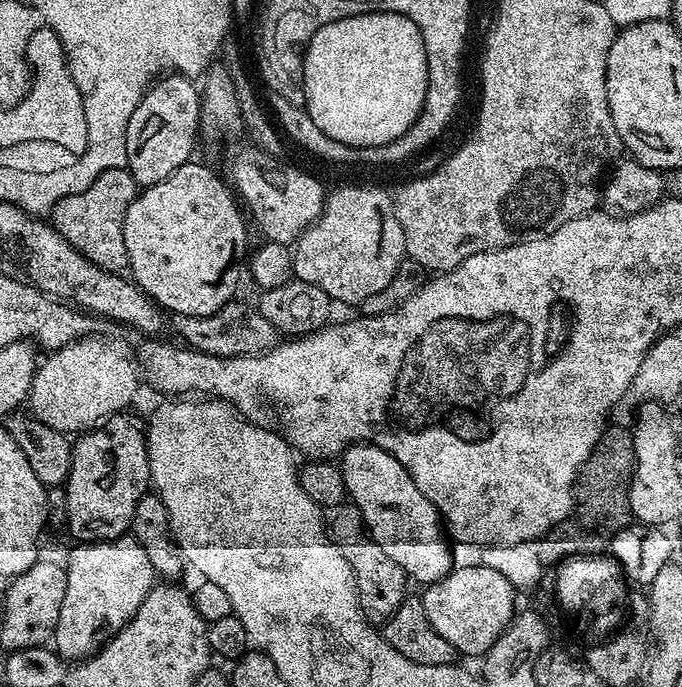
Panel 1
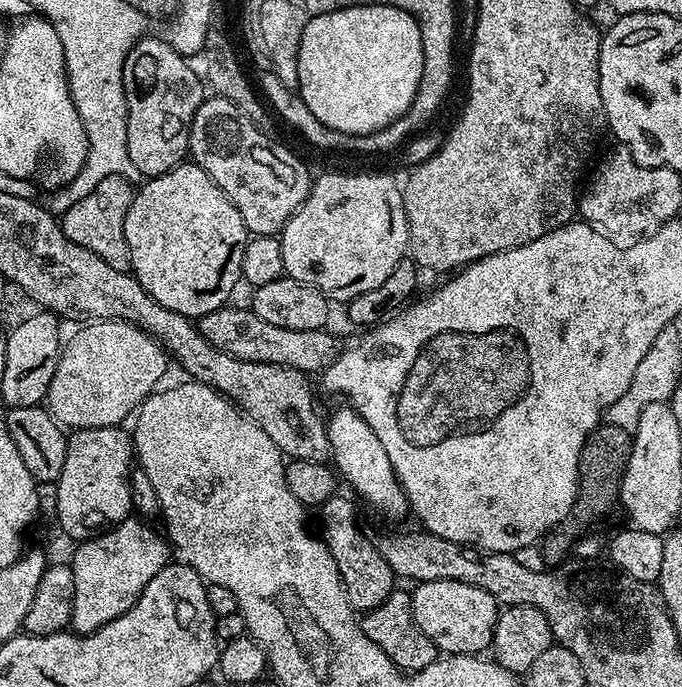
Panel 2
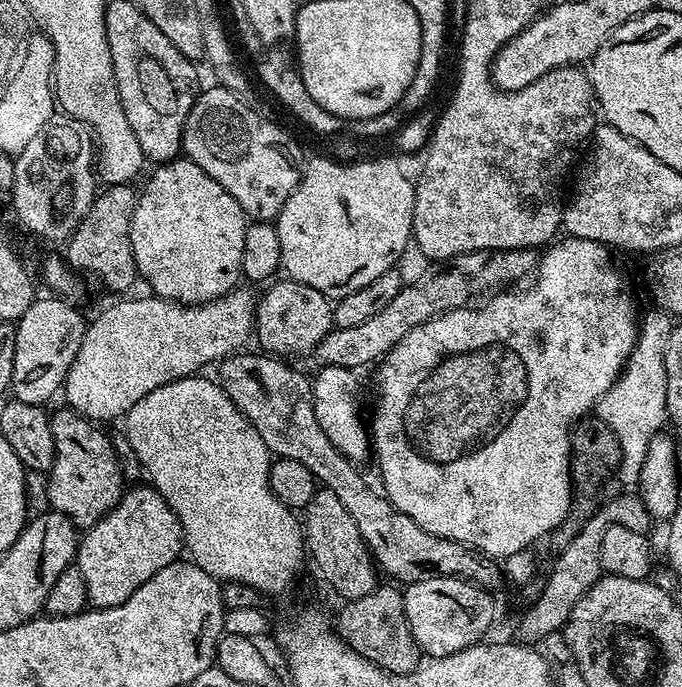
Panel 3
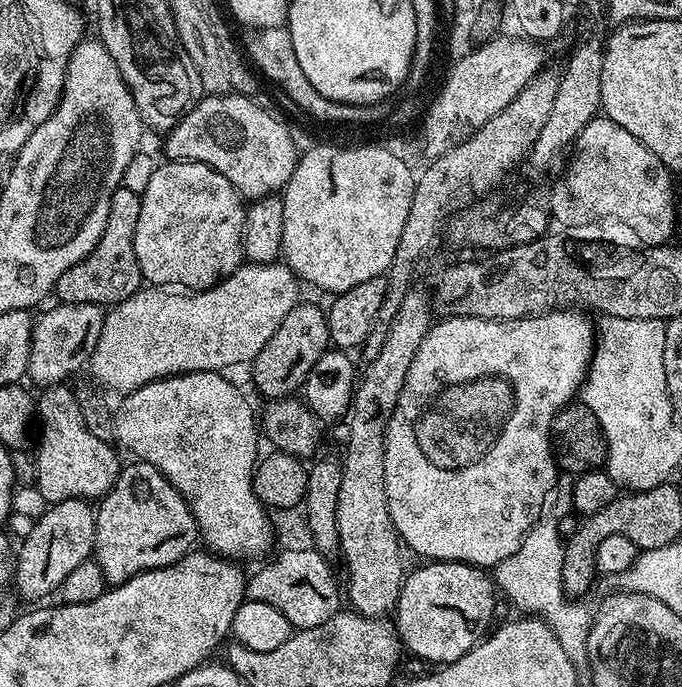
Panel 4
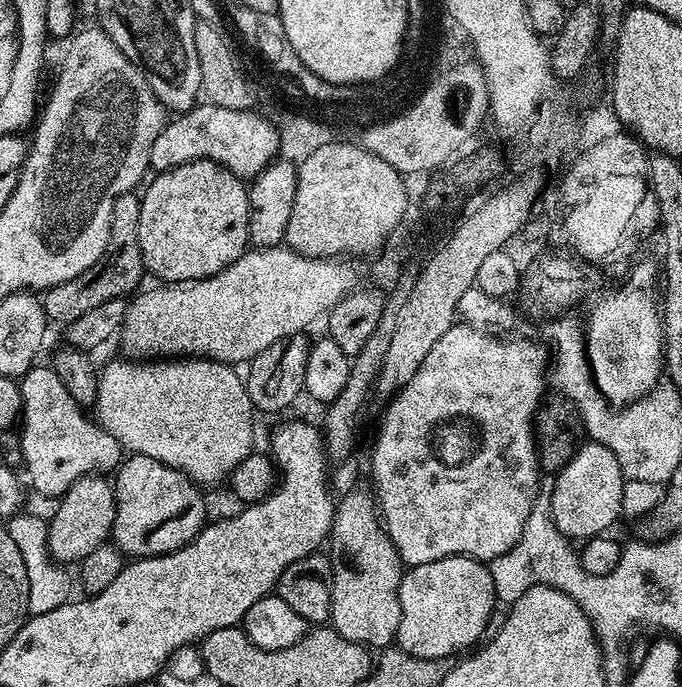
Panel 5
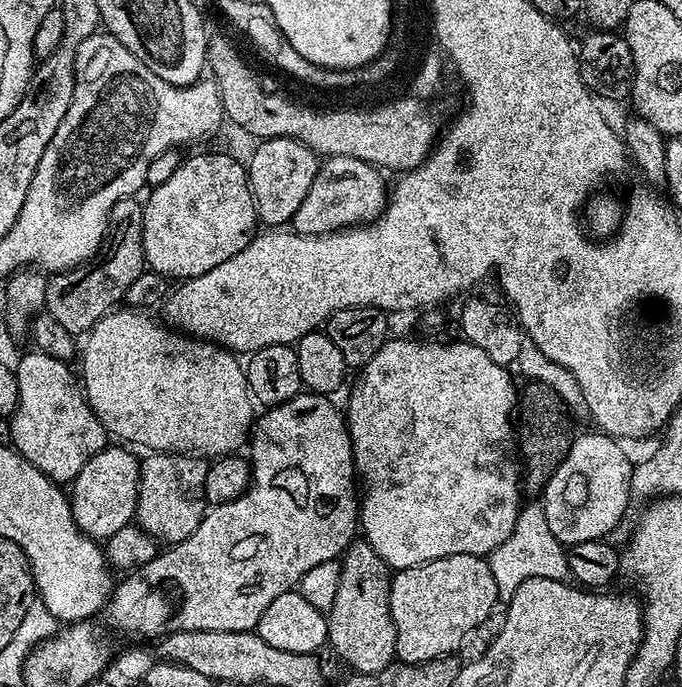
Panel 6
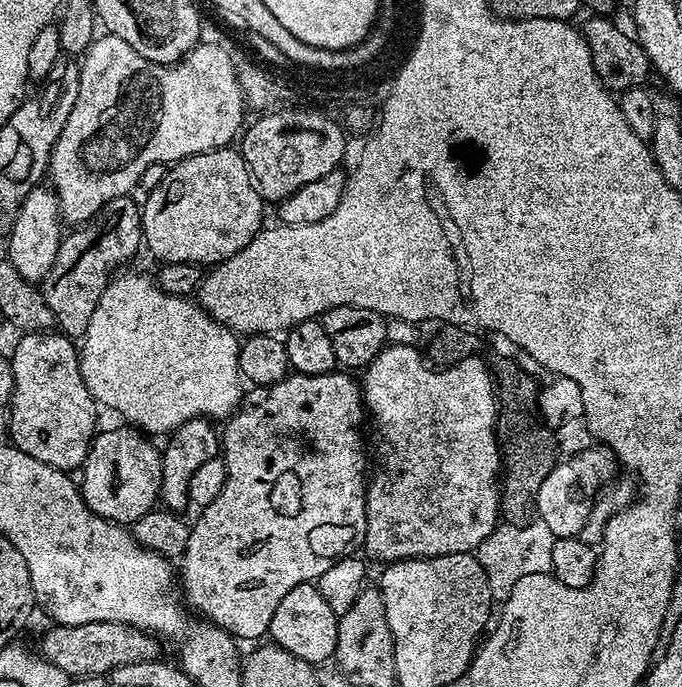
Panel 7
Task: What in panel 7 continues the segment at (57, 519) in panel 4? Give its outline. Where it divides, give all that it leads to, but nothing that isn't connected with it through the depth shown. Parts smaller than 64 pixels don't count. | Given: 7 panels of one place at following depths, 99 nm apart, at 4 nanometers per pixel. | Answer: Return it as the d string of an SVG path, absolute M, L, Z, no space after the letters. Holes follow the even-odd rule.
M131 426L119 427L97 431L92 437L82 469L84 481L81 479L78 487L86 506L90 506L94 514L121 526L130 526L142 518L142 514L157 507L162 482L162 452L148 441L151 439L145 433Z

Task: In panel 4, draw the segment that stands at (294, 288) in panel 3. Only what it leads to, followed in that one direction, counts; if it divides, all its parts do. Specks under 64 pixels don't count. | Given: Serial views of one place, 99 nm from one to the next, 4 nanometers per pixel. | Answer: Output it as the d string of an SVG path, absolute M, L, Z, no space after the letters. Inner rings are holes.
M297 303L296 307L282 318L282 326L274 330L274 338L262 346L255 360L251 361L252 380L256 388L265 396L265 401L283 400L299 393L304 386L306 374L310 374L314 362L329 351L328 317L325 309L312 304Z

